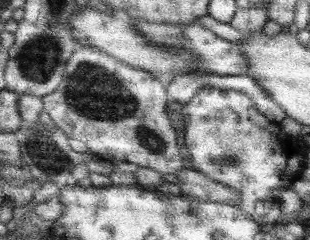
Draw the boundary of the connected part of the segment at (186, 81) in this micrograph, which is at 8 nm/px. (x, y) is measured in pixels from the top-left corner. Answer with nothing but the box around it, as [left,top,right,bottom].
[166,73,286,123]

